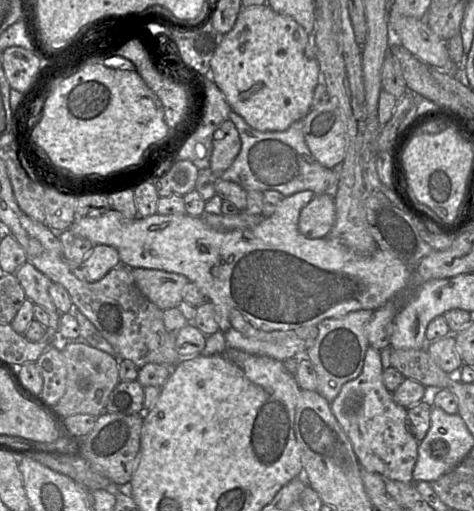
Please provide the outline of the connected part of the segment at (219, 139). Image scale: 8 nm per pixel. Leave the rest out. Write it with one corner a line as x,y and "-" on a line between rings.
231,120
225,121
213,135
213,151
209,169
221,174
227,170
241,150
239,132

